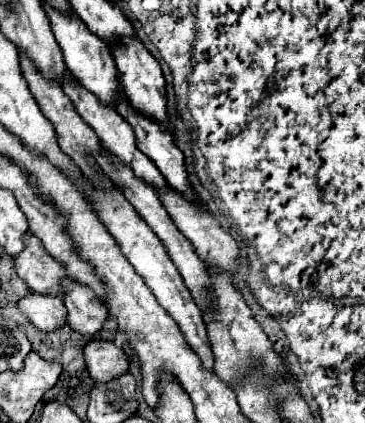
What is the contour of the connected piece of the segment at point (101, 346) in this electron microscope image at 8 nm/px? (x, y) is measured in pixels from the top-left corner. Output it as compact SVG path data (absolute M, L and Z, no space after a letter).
M91 341L85 347L85 363L97 383L113 381L129 369L129 357L111 341Z

